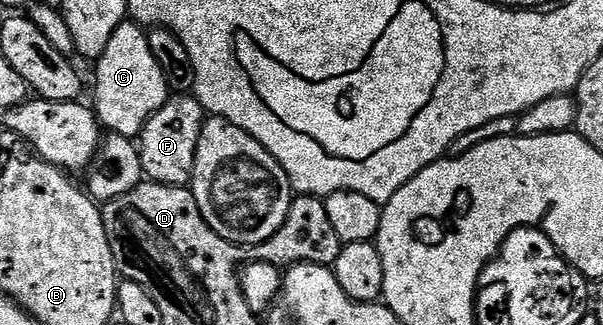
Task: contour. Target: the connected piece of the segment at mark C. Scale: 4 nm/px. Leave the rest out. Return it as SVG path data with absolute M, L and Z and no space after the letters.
M125 22L110 34L110 42L100 59L95 61L96 68L96 104L94 111L96 119L109 133L129 138L139 137L140 131L146 126L148 119L170 99L166 80L154 54L150 54L148 32L135 22Z

